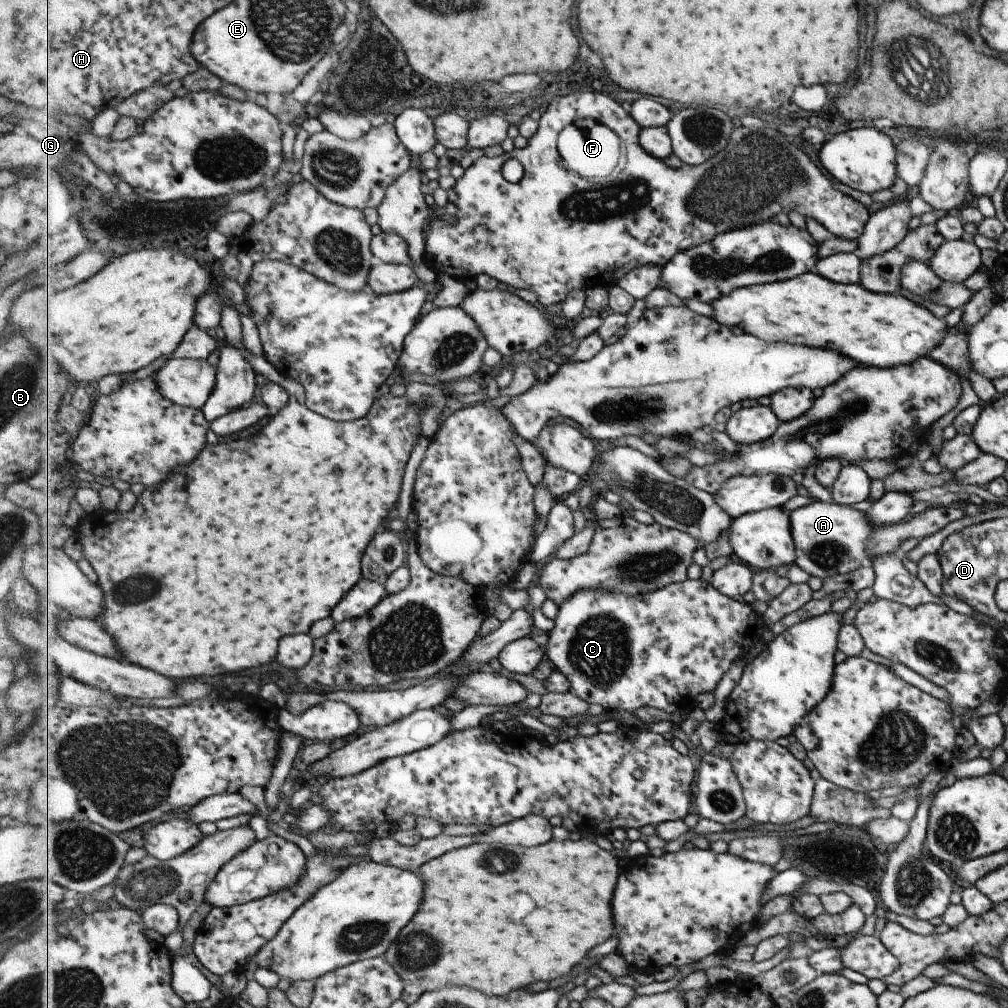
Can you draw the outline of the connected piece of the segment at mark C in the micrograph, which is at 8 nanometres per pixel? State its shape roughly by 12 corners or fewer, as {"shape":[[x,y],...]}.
{"shape":[[687,579],[581,590],[546,656],[605,711],[680,717],[767,627]]}

